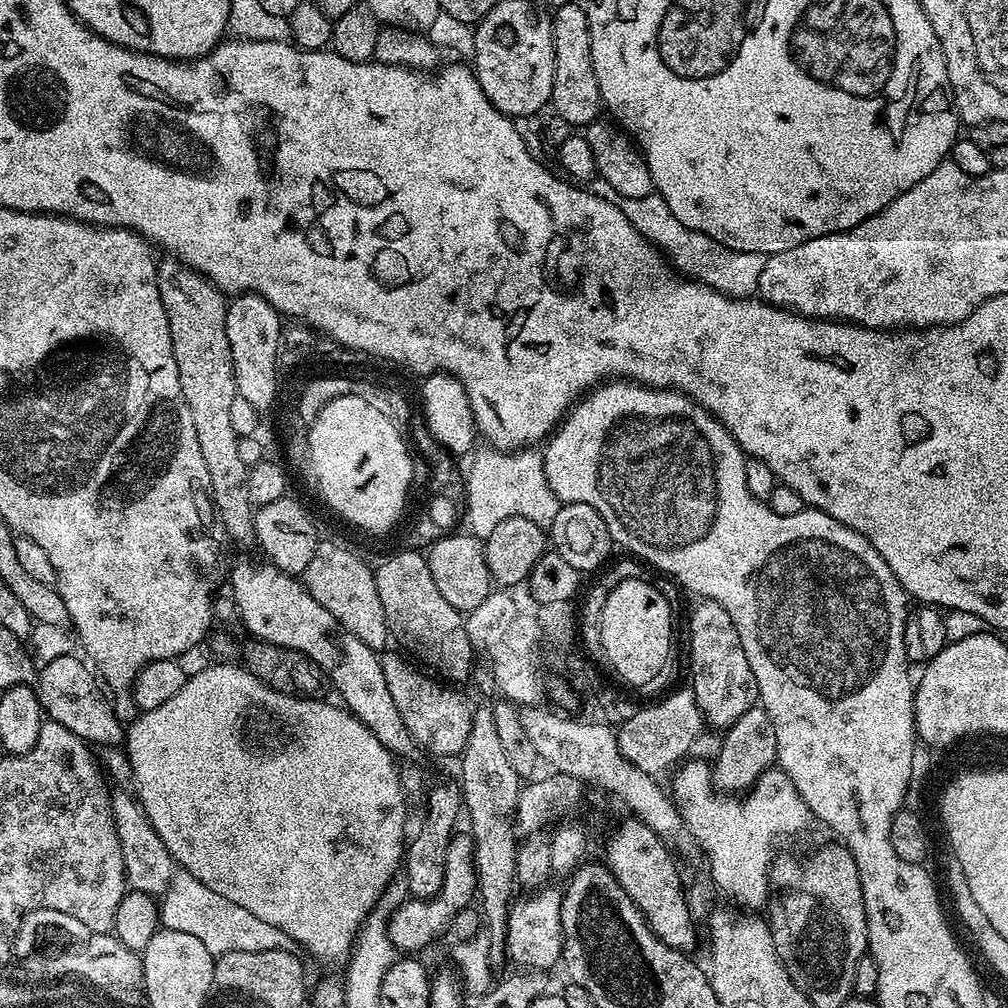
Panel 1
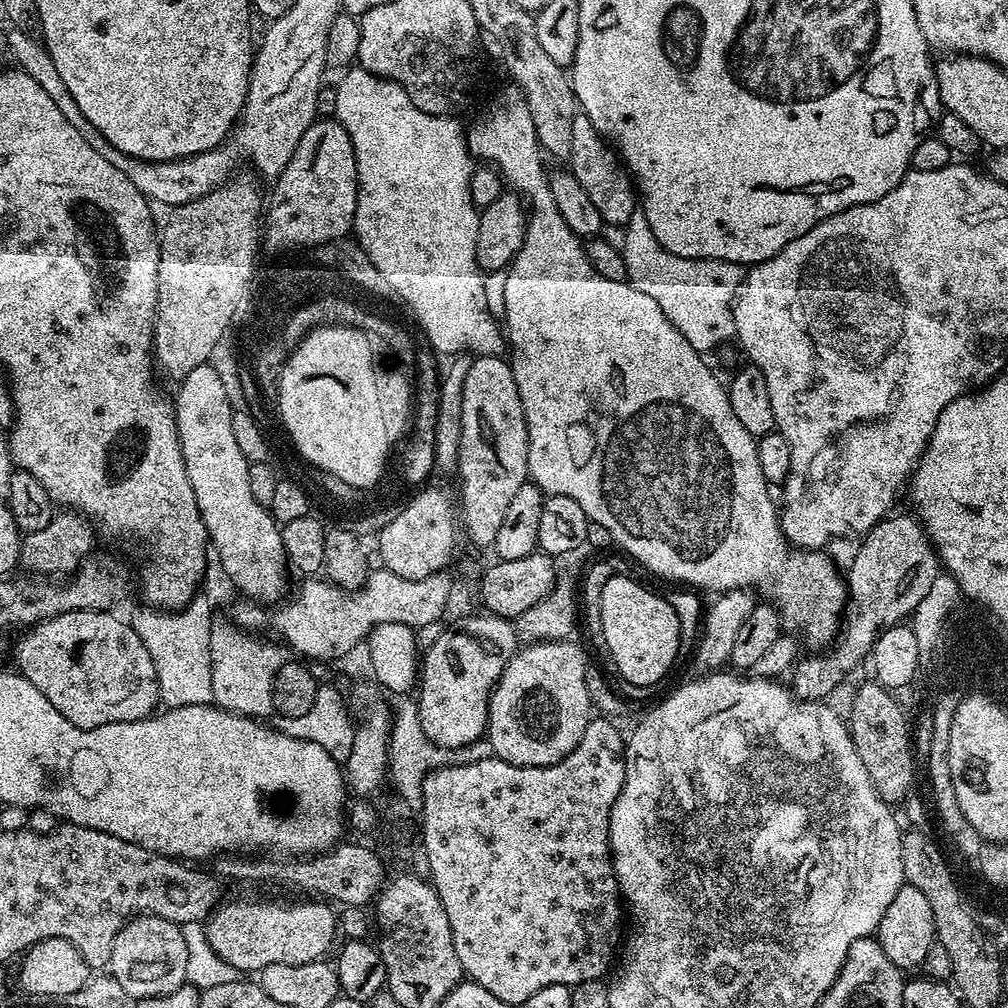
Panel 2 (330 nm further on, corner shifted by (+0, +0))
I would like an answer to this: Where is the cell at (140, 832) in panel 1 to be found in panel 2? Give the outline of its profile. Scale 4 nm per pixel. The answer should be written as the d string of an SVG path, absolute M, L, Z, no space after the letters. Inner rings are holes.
M151 914L132 917L114 938L108 968L110 975L137 1002L155 996L165 996L185 987L188 975L183 927L166 918Z

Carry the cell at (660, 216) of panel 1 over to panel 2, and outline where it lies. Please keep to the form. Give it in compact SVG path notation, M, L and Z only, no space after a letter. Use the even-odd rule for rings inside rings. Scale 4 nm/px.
M643 210L636 211L630 222L623 227L626 230L626 246L622 253L628 271L627 279L631 284L642 290L642 294L650 294L650 298L654 298L654 302L662 306L662 314L670 318L672 325L683 334L686 342L690 342L690 346L694 346L696 352L708 354L711 348L726 343L728 339L731 341L736 334L732 305L736 302L740 285L744 283L745 269L725 260L691 260L678 254L670 254L670 250L666 250L662 242L654 238L654 230L650 230L650 222L646 222Z

